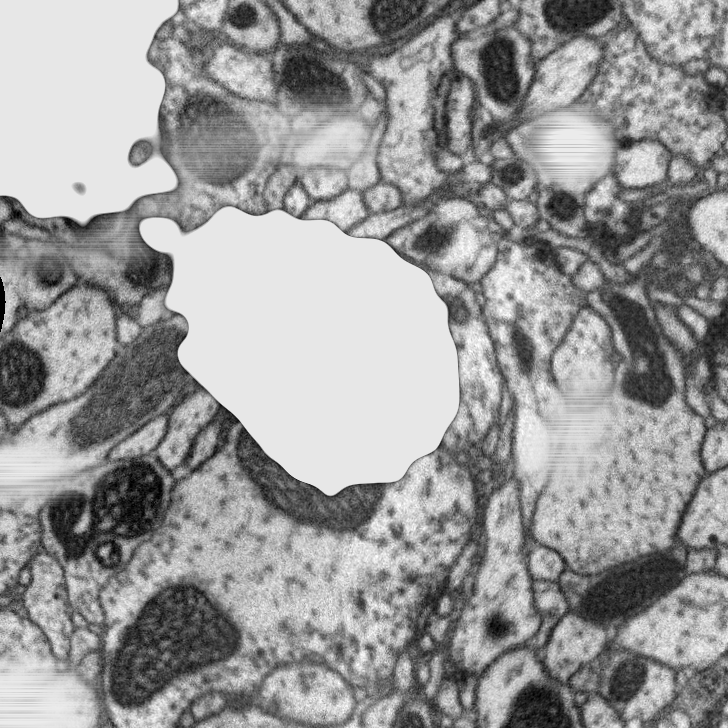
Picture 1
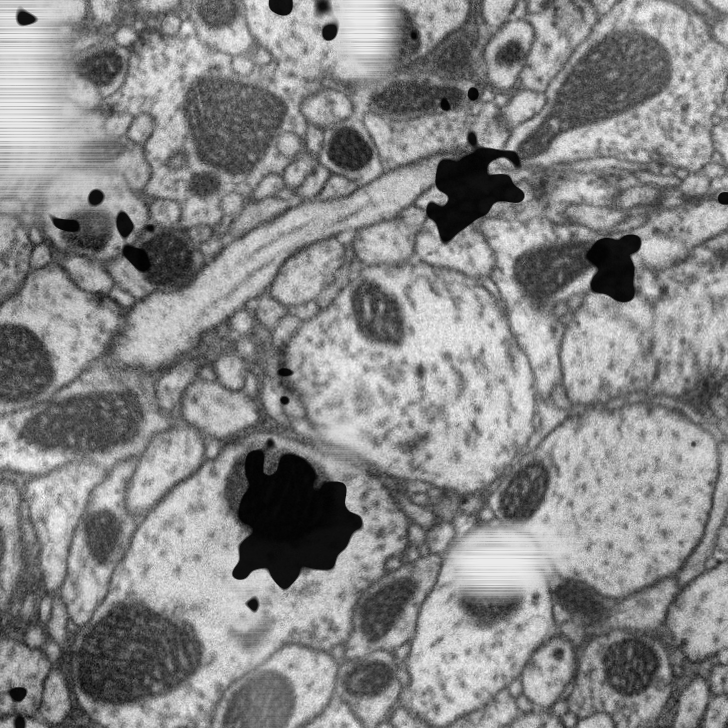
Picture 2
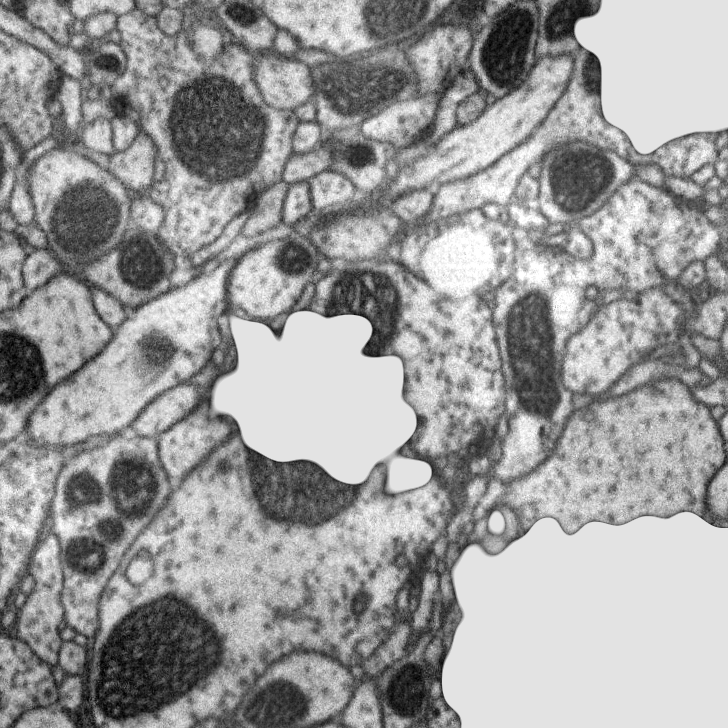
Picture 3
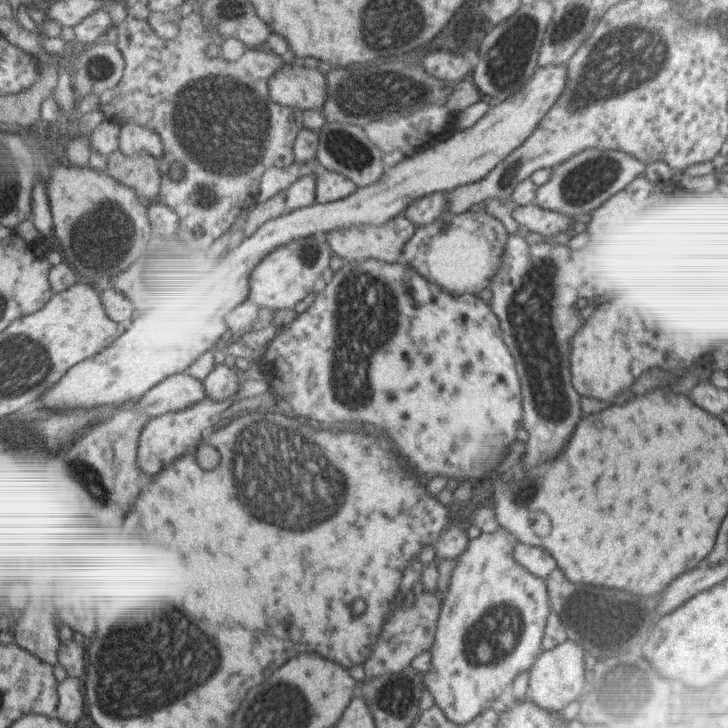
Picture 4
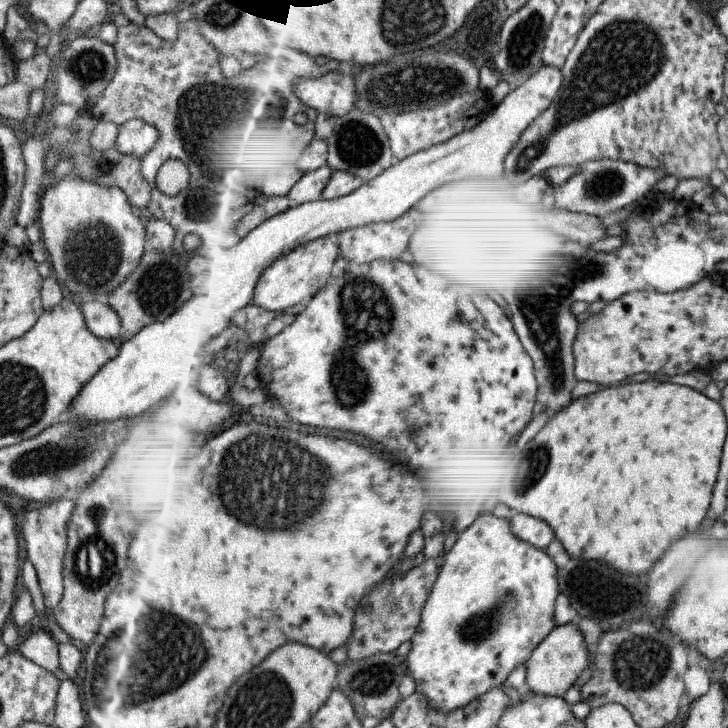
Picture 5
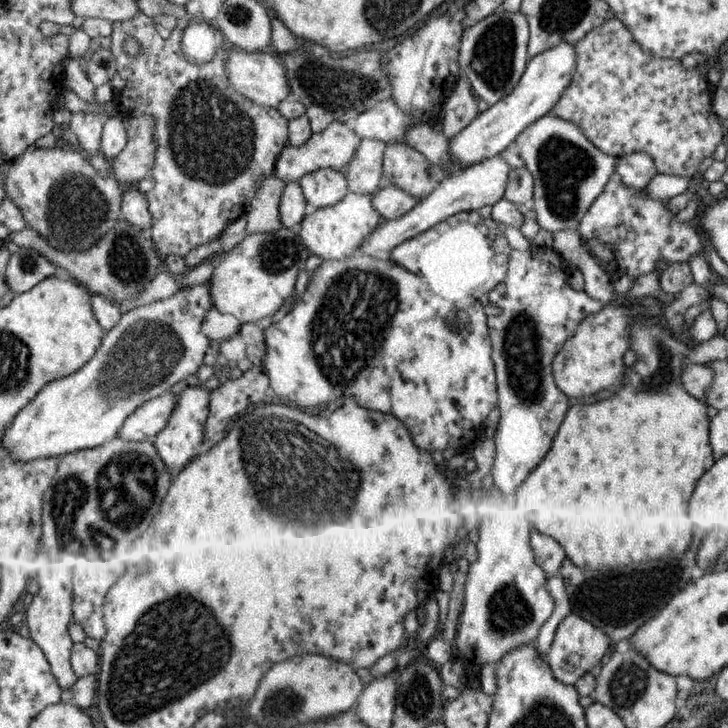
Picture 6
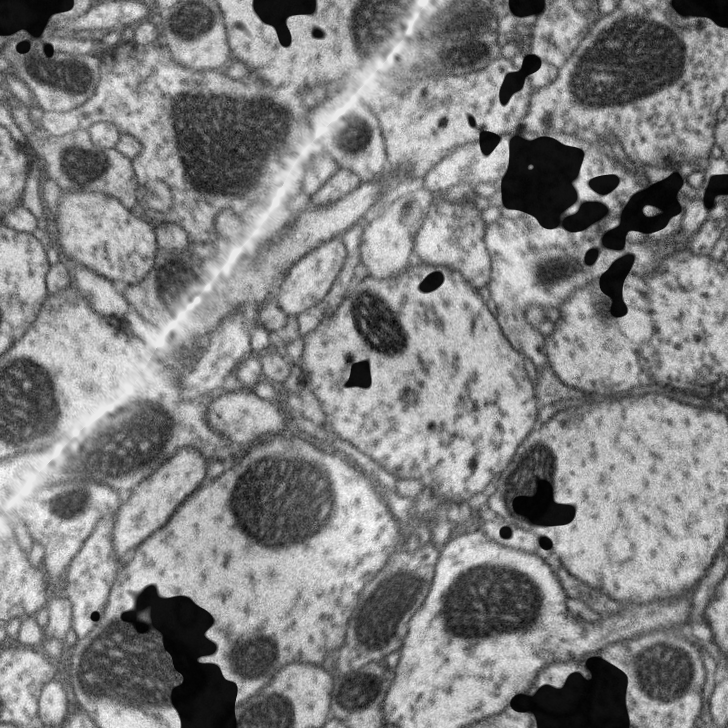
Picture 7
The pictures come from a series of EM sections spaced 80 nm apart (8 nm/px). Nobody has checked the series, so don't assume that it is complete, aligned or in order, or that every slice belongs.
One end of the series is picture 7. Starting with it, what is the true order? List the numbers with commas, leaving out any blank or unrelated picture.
7, 2, 5, 4, 3, 6, 1

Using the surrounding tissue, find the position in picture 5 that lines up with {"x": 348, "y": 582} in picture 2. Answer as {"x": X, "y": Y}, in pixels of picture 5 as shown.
{"x": 340, "y": 577}

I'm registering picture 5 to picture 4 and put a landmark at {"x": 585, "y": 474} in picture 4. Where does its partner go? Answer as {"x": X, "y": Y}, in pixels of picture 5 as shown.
{"x": 581, "y": 447}

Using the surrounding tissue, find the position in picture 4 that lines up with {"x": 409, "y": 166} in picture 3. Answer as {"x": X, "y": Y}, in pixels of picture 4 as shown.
{"x": 410, "y": 170}

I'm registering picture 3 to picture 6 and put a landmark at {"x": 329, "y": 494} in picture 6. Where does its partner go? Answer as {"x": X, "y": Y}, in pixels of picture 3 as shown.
{"x": 336, "y": 493}

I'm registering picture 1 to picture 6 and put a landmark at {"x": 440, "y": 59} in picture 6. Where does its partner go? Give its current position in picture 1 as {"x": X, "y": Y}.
{"x": 443, "y": 67}

